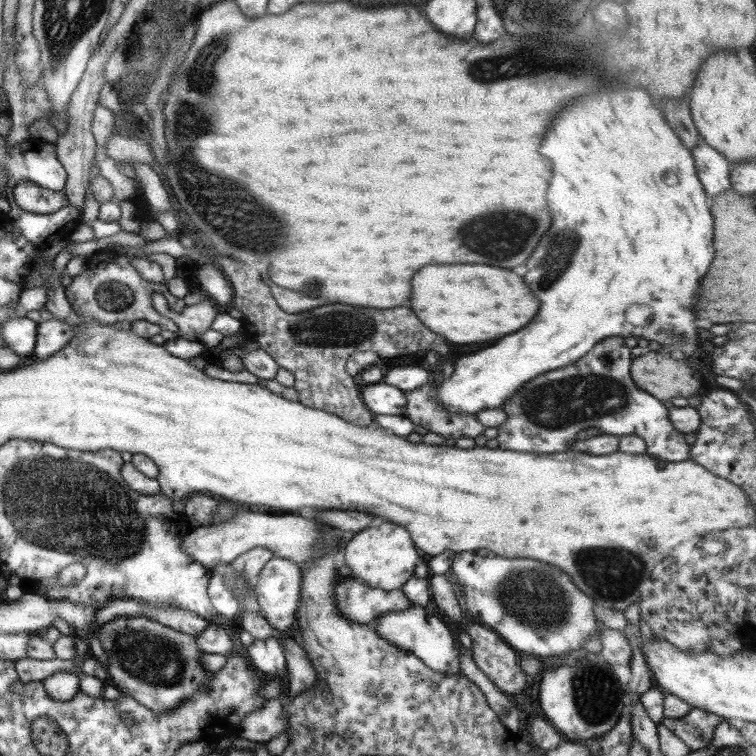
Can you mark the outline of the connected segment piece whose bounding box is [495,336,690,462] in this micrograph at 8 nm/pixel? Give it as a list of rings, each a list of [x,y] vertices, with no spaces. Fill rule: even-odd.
[[[611,336],[609,340],[599,340],[593,350],[581,356],[577,364],[569,364],[557,370],[543,372],[535,378],[525,380],[517,388],[513,396],[509,396],[503,404],[503,410],[507,414],[505,422],[497,429],[495,440],[499,442],[501,450],[515,450],[515,452],[537,452],[537,454],[553,454],[563,452],[569,440],[573,440],[577,430],[583,428],[597,428],[602,434],[616,437],[635,435],[643,439],[646,444],[646,452],[649,456],[661,458],[665,462],[681,462],[689,458],[689,444],[683,439],[683,434],[671,426],[667,417],[668,409],[663,402],[653,398],[647,392],[638,388],[629,374],[632,355],[630,348],[623,346],[623,338]],[[601,416],[613,416],[615,422],[597,422]]]

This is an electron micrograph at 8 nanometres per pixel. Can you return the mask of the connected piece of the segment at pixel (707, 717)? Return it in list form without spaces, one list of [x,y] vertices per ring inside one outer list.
[[[690,707],[689,712],[681,718],[671,720],[663,717],[660,724],[667,727],[691,751],[698,751],[708,746],[715,725],[723,720],[721,716]]]

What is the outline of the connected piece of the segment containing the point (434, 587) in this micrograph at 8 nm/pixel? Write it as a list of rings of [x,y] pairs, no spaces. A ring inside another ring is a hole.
[[[444,574],[428,575],[427,586],[431,590],[431,598],[435,606],[441,610],[443,617],[447,617],[451,623],[466,623],[469,621],[459,609],[451,582],[447,581]]]

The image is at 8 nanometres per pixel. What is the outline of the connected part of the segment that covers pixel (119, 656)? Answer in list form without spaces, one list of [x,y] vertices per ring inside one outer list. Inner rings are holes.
[[[127,615],[105,622],[99,625],[97,636],[104,650],[103,662],[111,682],[117,690],[149,708],[155,715],[177,708],[183,700],[189,700],[199,690],[207,690],[211,671],[203,669],[199,663],[199,654],[202,652],[197,649],[195,636],[168,628],[142,615]]]

